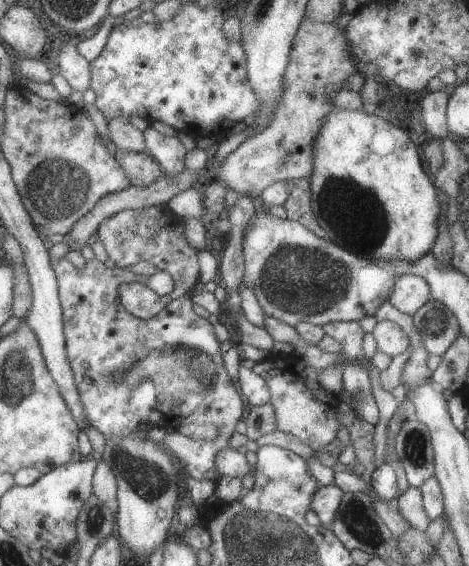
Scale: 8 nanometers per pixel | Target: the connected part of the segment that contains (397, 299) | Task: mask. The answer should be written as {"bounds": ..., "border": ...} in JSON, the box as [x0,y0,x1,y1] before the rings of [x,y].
{"bounds":[389,274,432,316],"border":[[[402,274],[394,280],[394,288],[390,293],[389,301],[398,312],[412,316],[431,298],[432,294],[425,280],[419,276]]]}

